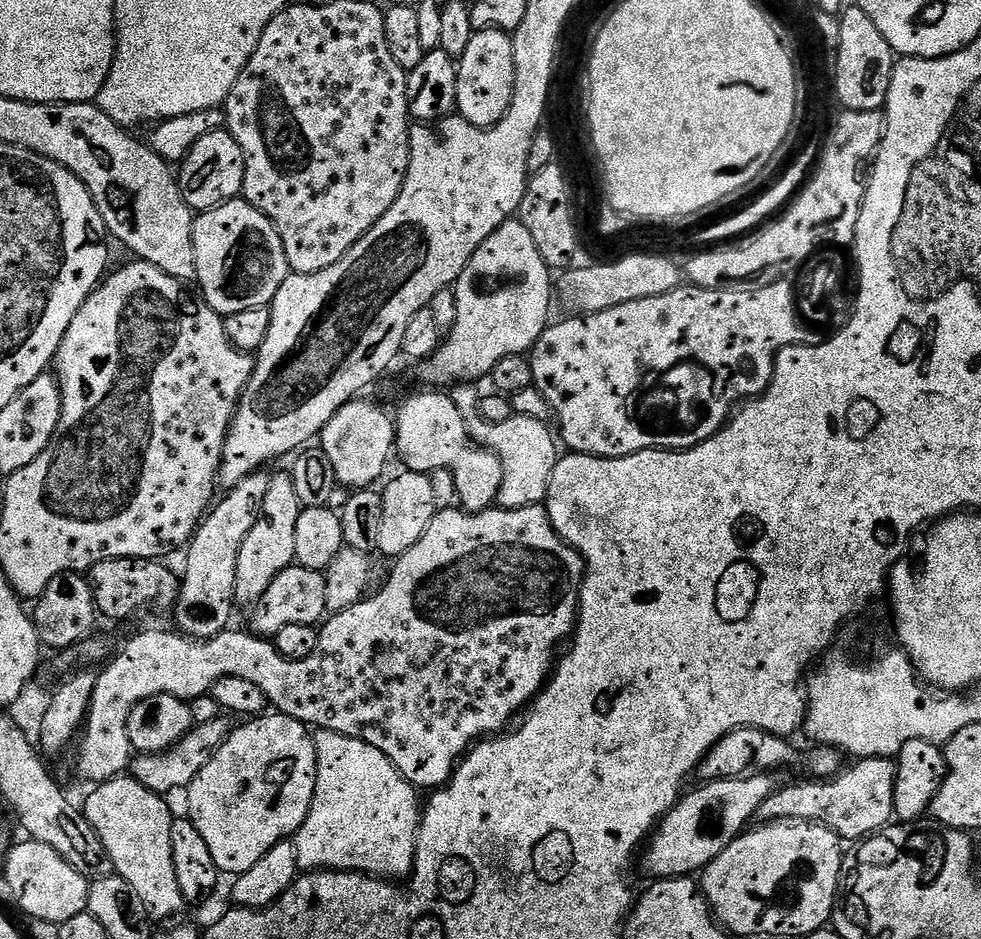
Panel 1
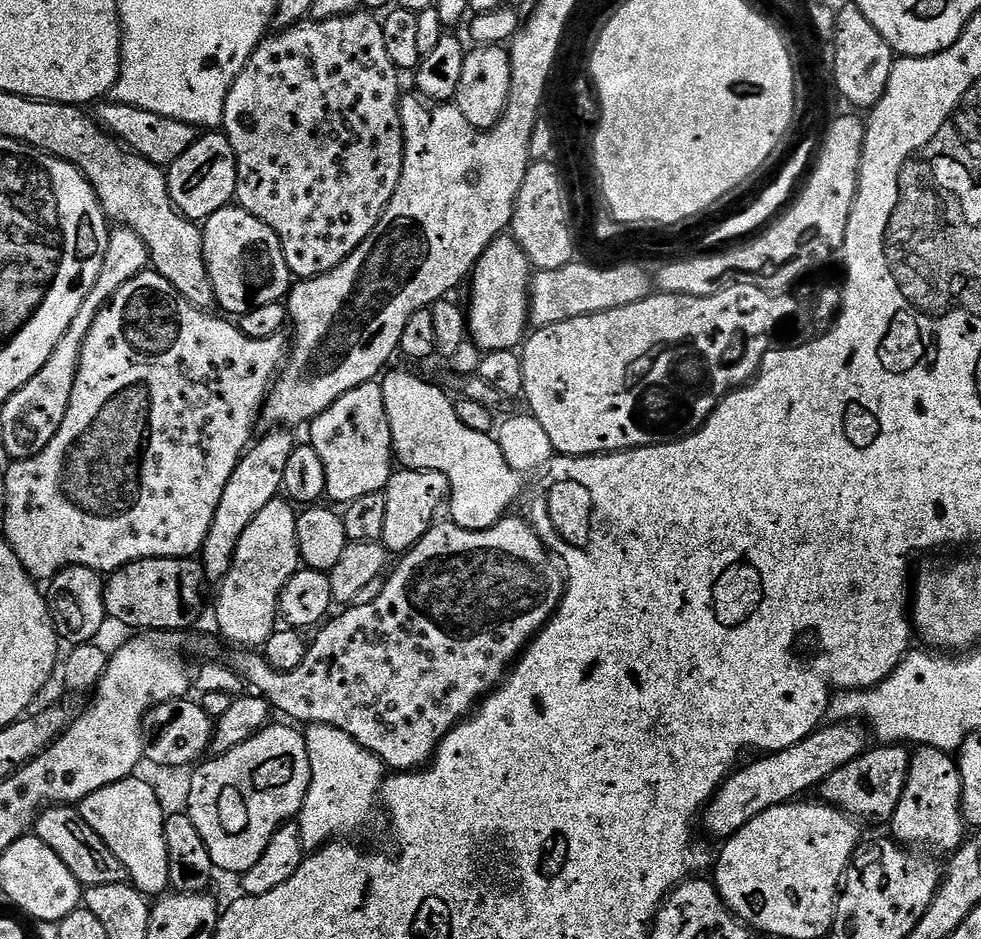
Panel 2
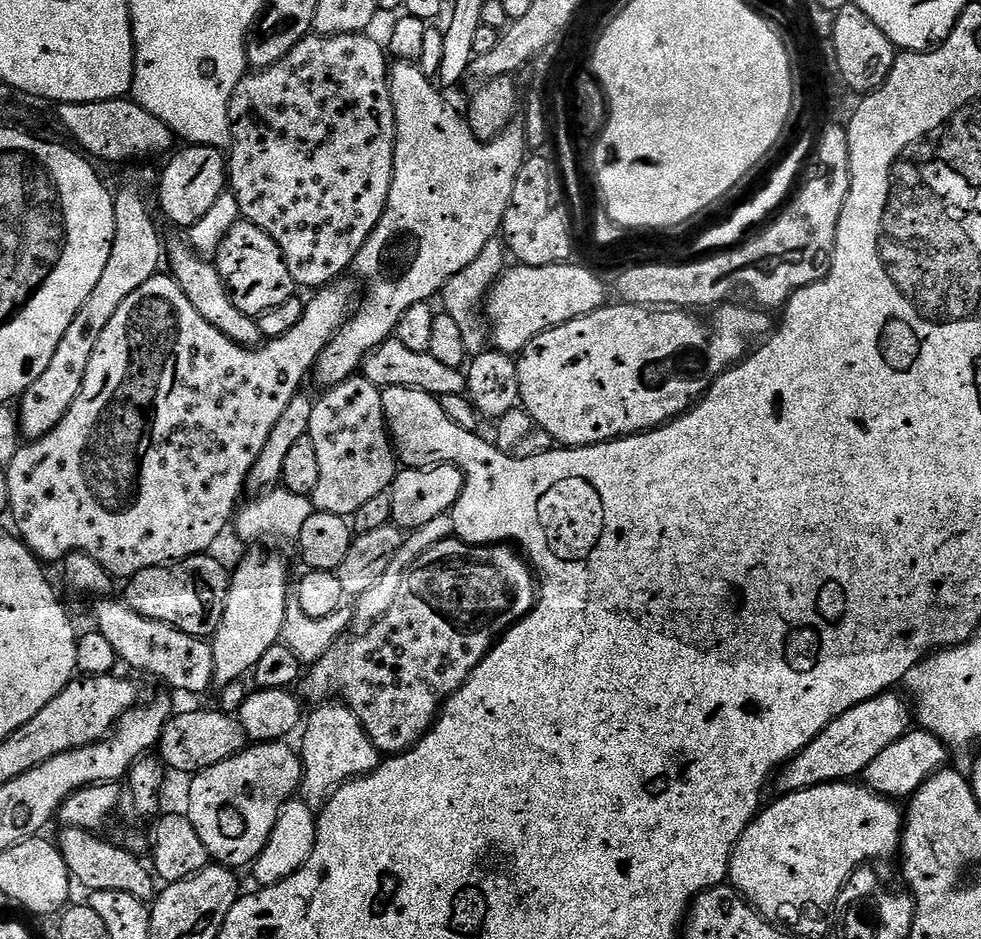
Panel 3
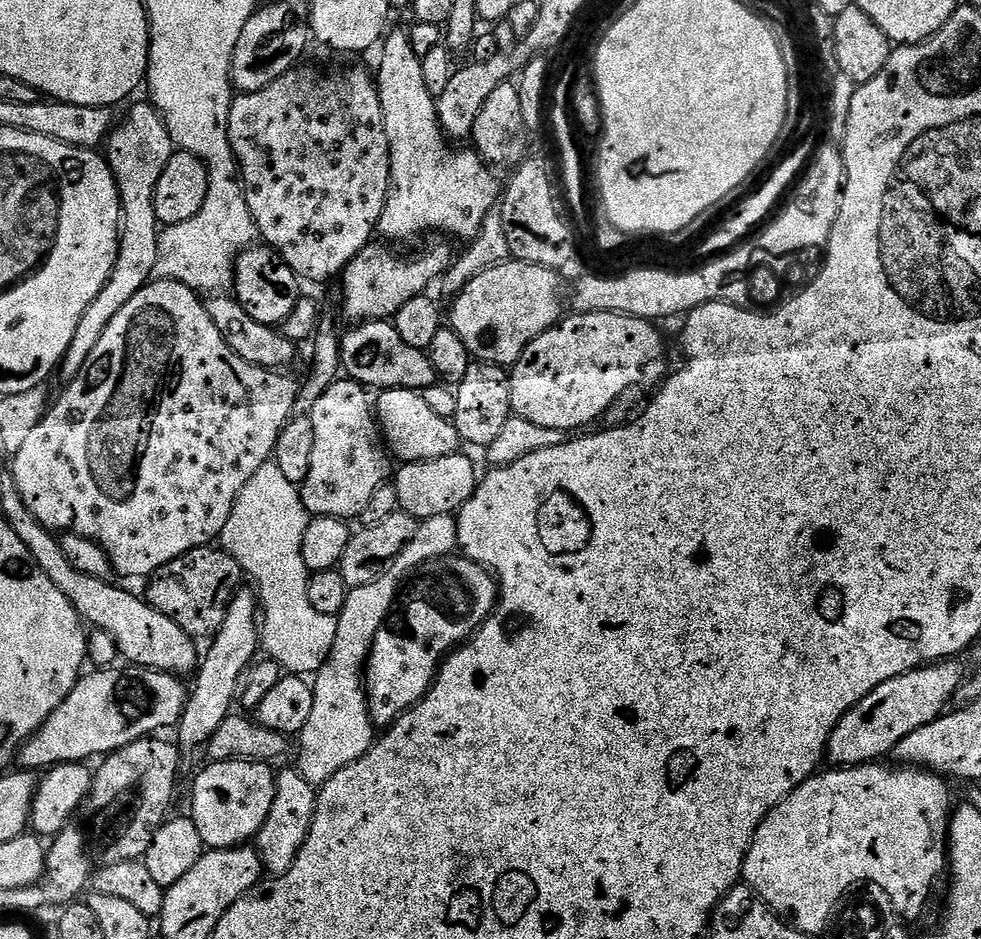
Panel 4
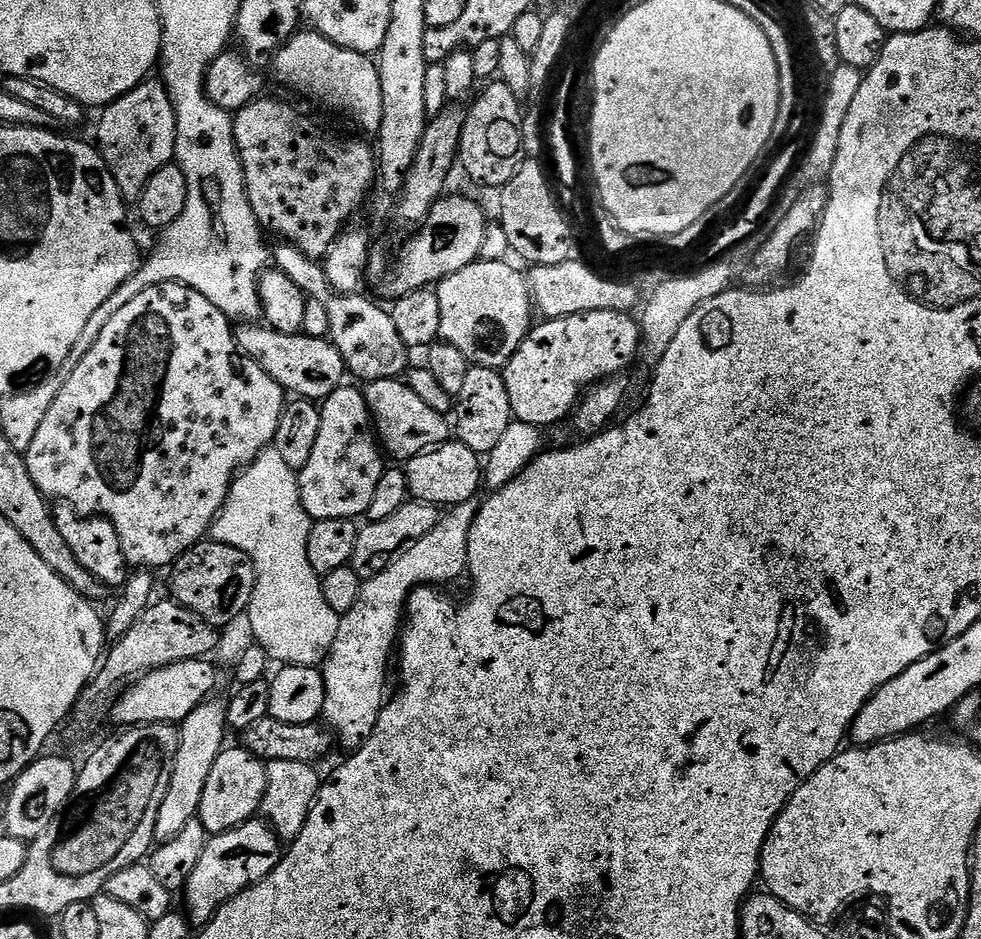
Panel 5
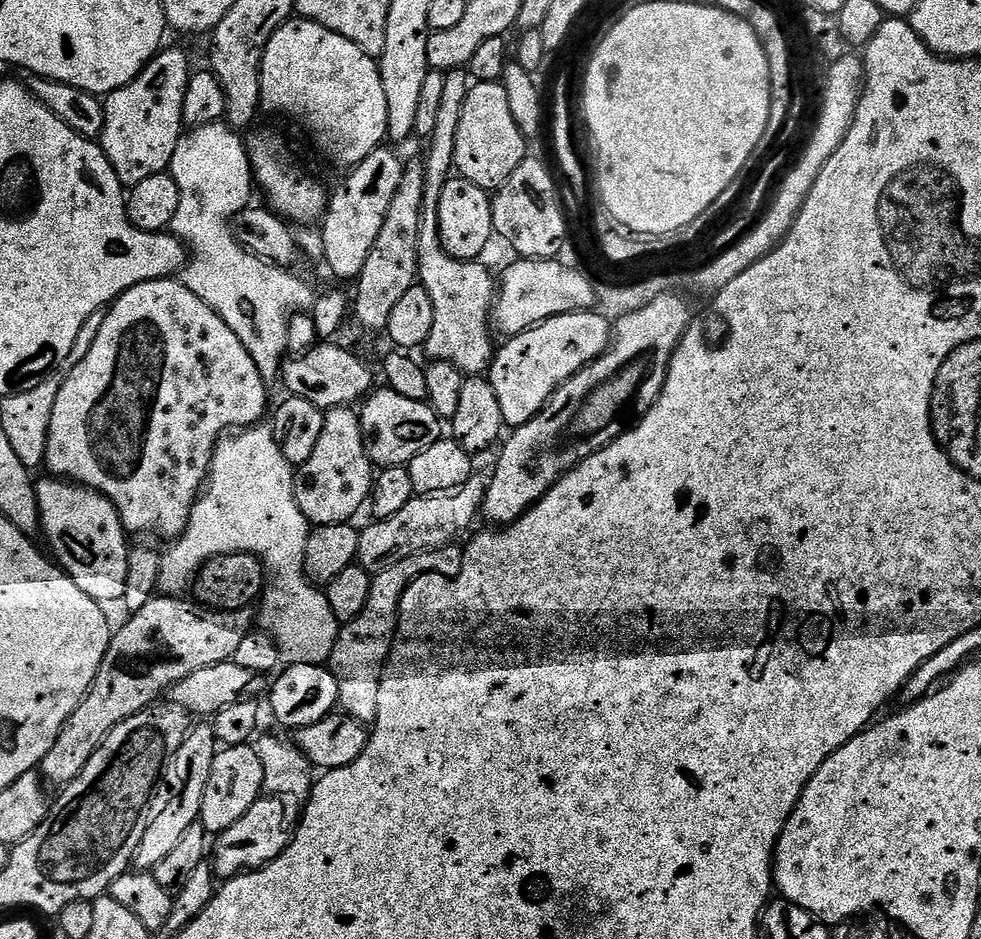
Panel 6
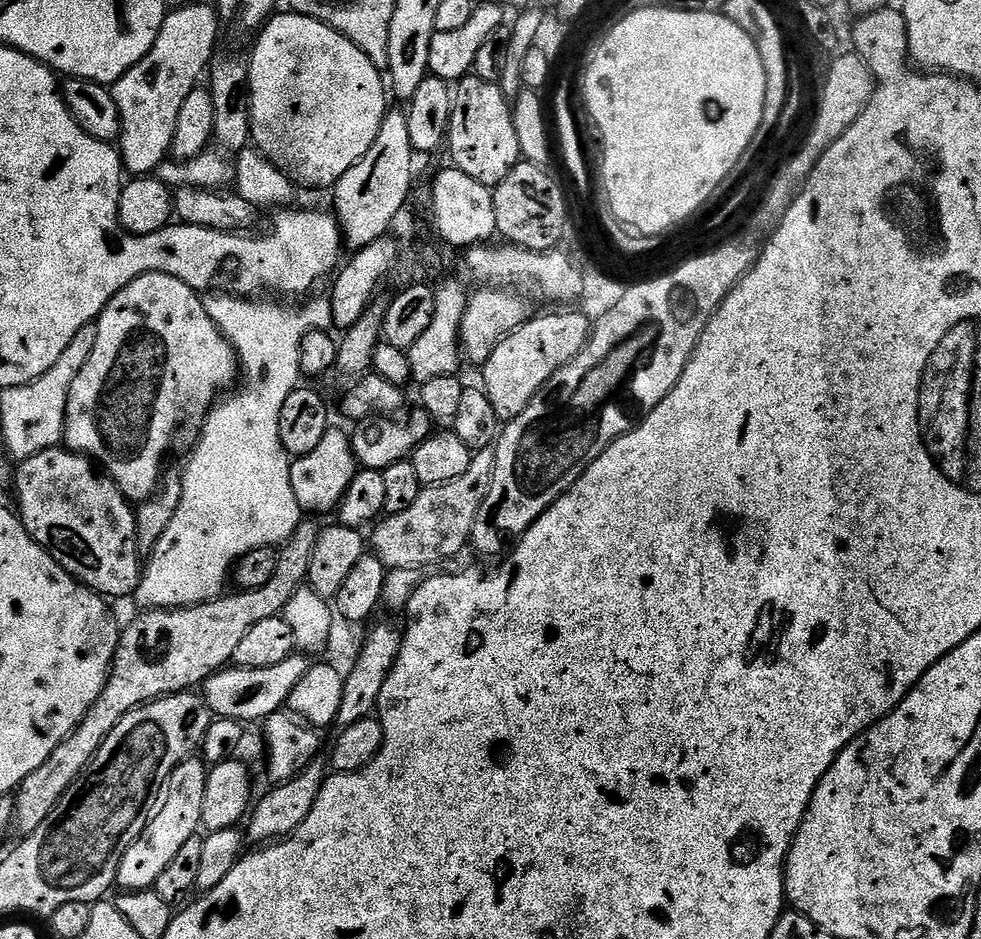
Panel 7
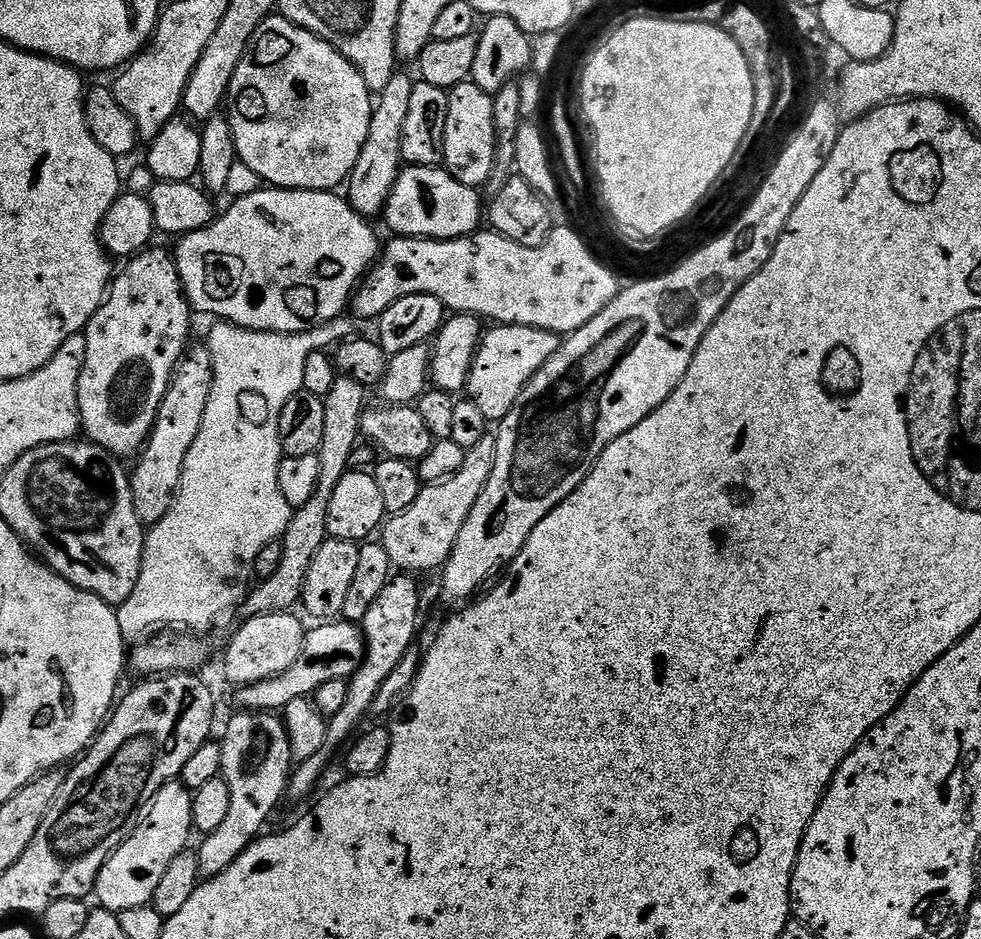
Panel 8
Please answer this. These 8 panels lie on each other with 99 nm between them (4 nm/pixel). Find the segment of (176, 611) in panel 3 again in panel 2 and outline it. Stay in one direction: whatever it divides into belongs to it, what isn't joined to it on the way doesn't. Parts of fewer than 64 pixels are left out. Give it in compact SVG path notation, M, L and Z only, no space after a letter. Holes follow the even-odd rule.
M150 558L135 560L117 568L107 577L104 601L108 620L117 620L132 630L154 632L184 632L200 616L204 608L203 567L196 558Z

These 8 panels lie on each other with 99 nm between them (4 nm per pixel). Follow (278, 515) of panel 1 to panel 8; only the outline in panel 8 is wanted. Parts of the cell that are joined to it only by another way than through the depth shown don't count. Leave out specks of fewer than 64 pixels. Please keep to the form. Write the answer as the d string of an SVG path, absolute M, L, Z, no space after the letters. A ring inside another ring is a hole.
M178 778L166 782L162 790L158 790L140 817L140 825L119 844L102 866L94 889L94 896L100 899L99 907L118 914L122 910L132 910L134 906L151 904L154 890L162 874L166 874L166 866L170 866L170 862L174 862L174 858L189 847L188 839L194 836L193 795L193 789L186 787Z

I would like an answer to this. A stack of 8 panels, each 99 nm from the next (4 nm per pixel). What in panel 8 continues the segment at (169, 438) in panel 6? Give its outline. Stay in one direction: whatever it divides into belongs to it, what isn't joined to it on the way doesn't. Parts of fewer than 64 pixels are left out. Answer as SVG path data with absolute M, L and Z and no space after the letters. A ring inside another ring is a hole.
M156 247L131 257L121 272L119 269L104 303L82 333L86 338L86 362L78 378L80 427L87 439L117 458L135 457L147 444L162 398L190 344L188 331L192 328L193 309L184 294L184 285L180 283L175 259Z

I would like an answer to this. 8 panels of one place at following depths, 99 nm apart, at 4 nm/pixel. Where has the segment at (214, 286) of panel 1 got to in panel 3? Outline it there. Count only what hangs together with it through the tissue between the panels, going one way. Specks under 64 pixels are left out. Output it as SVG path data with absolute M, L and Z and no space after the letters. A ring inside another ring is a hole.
M238 222L230 229L220 244L220 251L215 253L214 263L234 306L242 314L258 318L266 310L274 310L274 306L286 302L298 288L294 278L290 278L290 270L286 270L284 255L274 238L247 222Z

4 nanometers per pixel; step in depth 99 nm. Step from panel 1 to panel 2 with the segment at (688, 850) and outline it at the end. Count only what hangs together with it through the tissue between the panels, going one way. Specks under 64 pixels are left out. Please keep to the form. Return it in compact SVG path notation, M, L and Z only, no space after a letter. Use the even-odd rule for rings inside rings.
M832 722L809 734L802 742L781 752L761 755L753 764L737 767L720 785L716 795L708 801L702 812L702 828L719 842L727 841L742 826L746 826L758 814L779 804L795 801L803 792L819 789L820 783L834 770L842 770L846 762L854 762L870 747L870 732L860 722Z

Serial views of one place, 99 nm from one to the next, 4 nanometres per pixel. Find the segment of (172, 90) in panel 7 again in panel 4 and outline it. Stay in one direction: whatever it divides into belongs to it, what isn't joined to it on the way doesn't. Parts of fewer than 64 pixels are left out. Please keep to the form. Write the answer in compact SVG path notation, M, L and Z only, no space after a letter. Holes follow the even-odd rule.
M151 103L136 104L125 114L124 121L121 124L119 121L108 133L107 148L106 159L120 191L120 249L106 286L102 286L98 298L94 298L94 302L86 306L86 314L82 314L78 330L74 330L74 338L62 361L62 373L64 372L65 381L68 382L75 380L87 368L90 354L94 346L102 342L102 334L106 334L106 326L110 326L114 314L118 314L118 310L122 310L122 306L126 306L126 302L130 302L130 298L134 298L138 290L146 287L156 274L162 225L156 217L154 198L158 178L162 178L162 170L166 162L170 162L174 151L168 127L164 125L158 109L152 107Z

